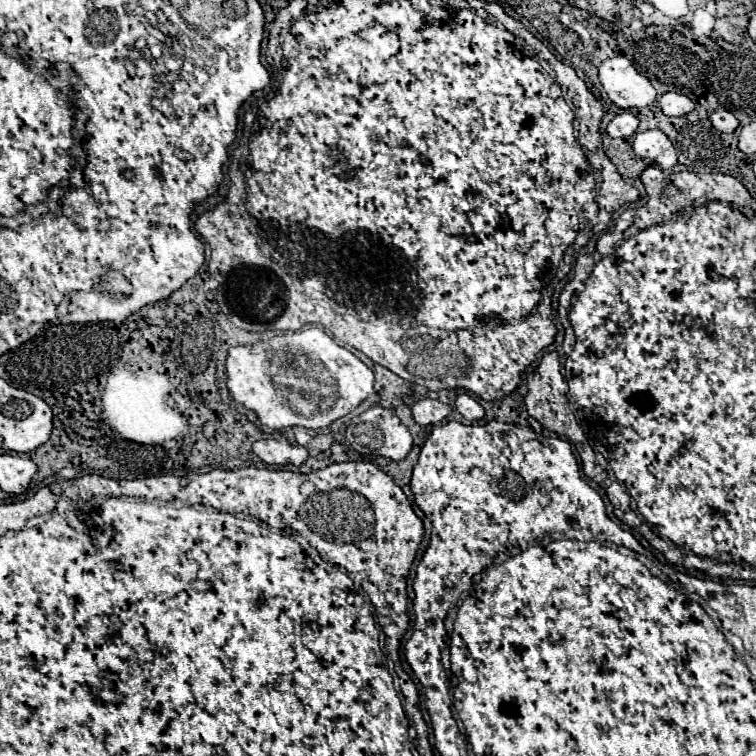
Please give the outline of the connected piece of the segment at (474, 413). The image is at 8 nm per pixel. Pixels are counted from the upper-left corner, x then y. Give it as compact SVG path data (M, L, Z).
M462 393L462 395L456 397L456 409L468 421L480 421L484 417L482 405L468 393Z

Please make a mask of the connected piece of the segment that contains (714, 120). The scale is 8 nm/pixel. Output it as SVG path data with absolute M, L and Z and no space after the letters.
M716 109L714 113L710 113L710 123L722 133L734 133L738 127L738 119L726 109Z

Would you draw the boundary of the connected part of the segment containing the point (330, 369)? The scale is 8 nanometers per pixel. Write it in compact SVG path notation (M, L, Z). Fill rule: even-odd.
M318 327L288 331L286 335L276 335L272 339L254 345L230 349L230 355L226 359L226 377L232 399L252 409L262 419L264 425L278 431L294 425L302 425L308 429L328 427L332 421L356 409L372 393L374 385L372 369L366 367L352 351L340 347L332 337L328 337Z

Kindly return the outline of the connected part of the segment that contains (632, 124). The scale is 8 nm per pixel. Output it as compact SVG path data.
M622 111L608 123L606 133L610 137L628 137L628 135L634 135L636 129L638 129L638 117L632 115L630 111Z

